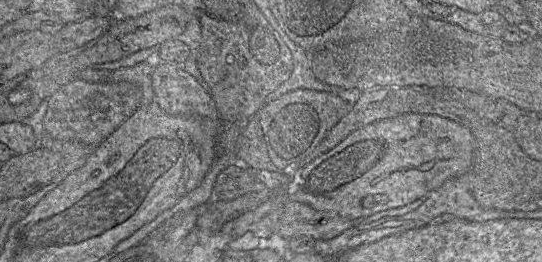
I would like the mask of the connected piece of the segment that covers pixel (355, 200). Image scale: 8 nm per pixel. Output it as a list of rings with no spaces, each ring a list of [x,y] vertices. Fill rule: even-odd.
[[[403,114],[353,131],[333,149],[299,169],[287,189],[296,201],[318,211],[336,212],[349,219],[364,218],[424,198],[448,179],[467,173],[474,148],[475,138],[471,131],[455,121],[437,115]]]

